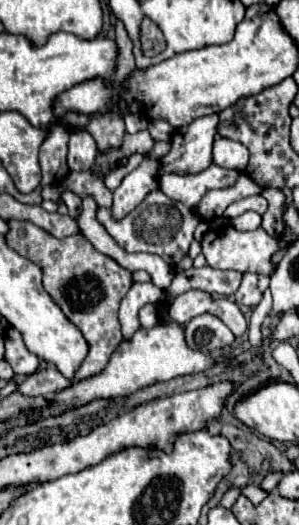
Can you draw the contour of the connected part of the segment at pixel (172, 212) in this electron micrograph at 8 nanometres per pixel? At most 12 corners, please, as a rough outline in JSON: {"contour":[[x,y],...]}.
{"contour":[[162,190],[124,220],[98,208],[98,222],[126,252],[176,268],[198,220]]}

